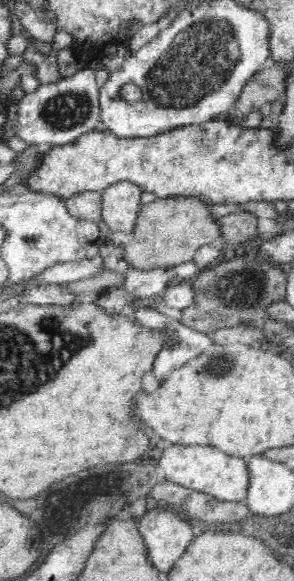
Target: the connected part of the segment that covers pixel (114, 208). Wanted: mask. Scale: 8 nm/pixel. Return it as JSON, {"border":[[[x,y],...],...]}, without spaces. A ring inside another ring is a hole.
{"border":[[[130,181],[115,182],[103,190],[101,218],[113,232],[131,234],[137,226],[143,191]]]}

